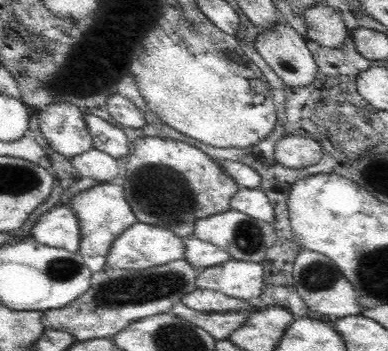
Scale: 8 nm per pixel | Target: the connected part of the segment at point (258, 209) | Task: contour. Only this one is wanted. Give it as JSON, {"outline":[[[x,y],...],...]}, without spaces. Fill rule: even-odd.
{"outline":[[[239,188],[231,198],[230,207],[259,221],[274,223],[274,207],[268,195],[261,190]]]}

